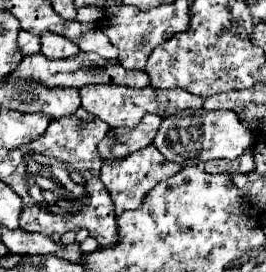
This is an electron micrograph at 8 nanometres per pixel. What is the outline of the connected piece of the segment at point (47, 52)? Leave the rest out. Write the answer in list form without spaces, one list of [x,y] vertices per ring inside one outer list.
[[[55,33],[39,35],[39,39],[41,39],[41,53],[47,59],[63,59],[63,57],[71,57],[71,55],[75,55],[75,51],[79,51],[79,47],[75,47],[69,39],[63,39],[61,35],[55,35]]]

